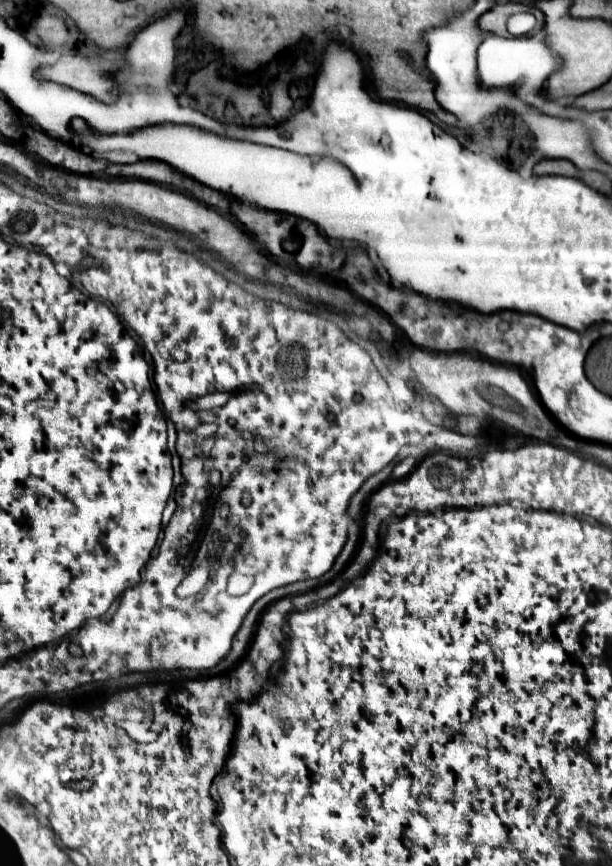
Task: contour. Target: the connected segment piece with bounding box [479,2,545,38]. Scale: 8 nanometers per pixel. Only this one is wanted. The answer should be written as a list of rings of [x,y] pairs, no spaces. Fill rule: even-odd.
[[[501,2],[501,4],[495,4],[491,10],[487,10],[487,14],[483,14],[479,18],[479,30],[489,32],[489,34],[497,34],[497,36],[503,36],[503,38],[509,38],[505,22],[515,12],[531,12],[531,14],[535,14],[535,18],[537,18],[537,32],[543,28],[545,16],[535,6],[525,6],[525,4],[515,4],[515,2]]]

